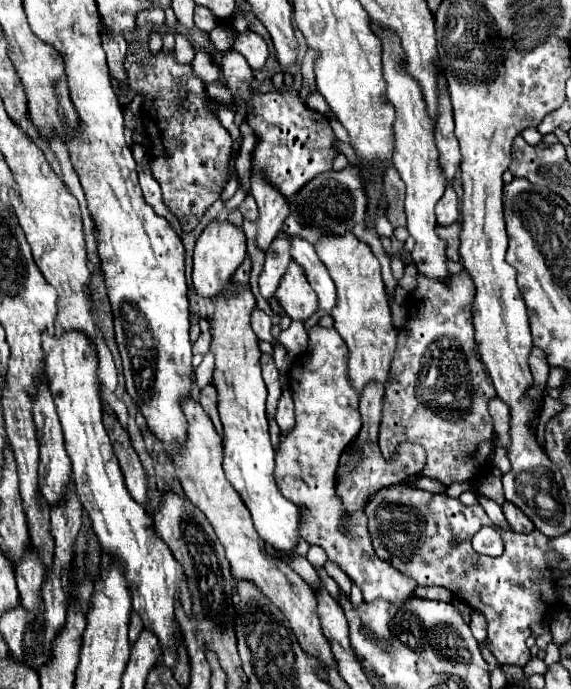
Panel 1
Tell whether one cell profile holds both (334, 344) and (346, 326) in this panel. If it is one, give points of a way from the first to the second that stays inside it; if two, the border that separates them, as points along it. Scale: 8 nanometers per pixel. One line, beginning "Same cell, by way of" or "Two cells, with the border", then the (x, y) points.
Two cells, with the border (334, 327), (346, 342), (350, 383), (360, 393)

